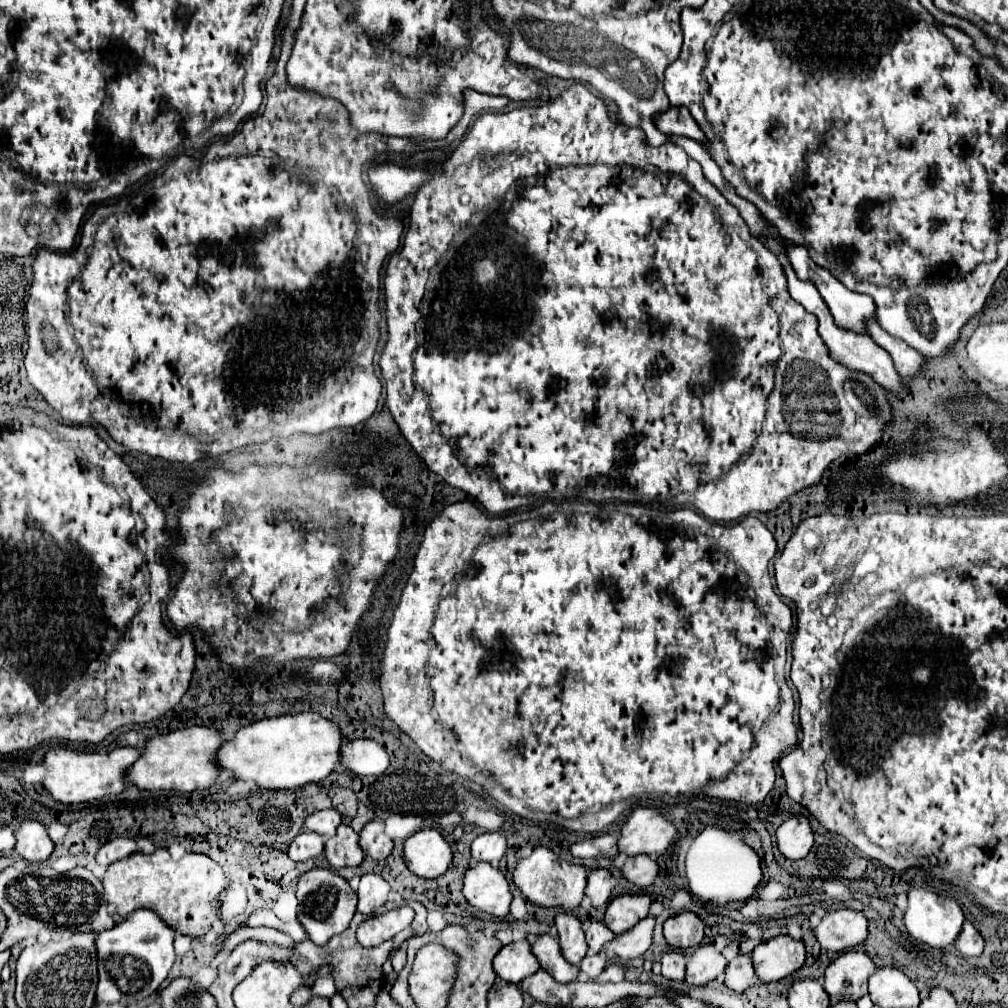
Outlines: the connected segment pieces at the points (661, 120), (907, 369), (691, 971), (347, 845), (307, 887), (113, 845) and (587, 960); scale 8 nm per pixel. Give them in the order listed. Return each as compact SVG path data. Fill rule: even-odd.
M676 106L670 108L666 114L658 116L658 130L662 130L668 136L688 136L694 138L698 142L702 142L702 146L708 150L710 142L706 140L704 132L700 130L700 126L694 122L694 118L690 116L690 112L684 106Z
M876 320L866 322L866 332L880 348L884 348L892 356L894 366L896 366L900 376L914 376L922 370L922 356L918 354L918 350L914 350L912 346L906 346L906 342L902 342L894 336L886 334L878 326Z
M702 944L690 958L686 966L686 984L704 986L710 980L716 980L726 968L726 958L712 946Z
M346 824L338 826L338 834L334 838L328 838L324 844L324 856L330 862L332 868L342 866L360 866L366 858L364 850L358 844L360 836Z
M314 868L302 874L296 896L298 896L298 920L306 928L310 940L318 946L326 944L334 934L340 934L342 930L346 930L346 926L350 924L356 912L356 892L342 876L326 868Z
M120 836L120 838L114 838L114 840L106 842L106 844L98 850L96 862L102 864L102 866L108 866L108 864L112 864L114 860L126 858L126 856L130 856L130 854L134 854L134 852L138 852L136 840L132 840L132 838L122 838L122 836Z
M598 952L598 954L586 954L582 964L580 964L580 972L584 972L588 978L596 978L604 966L608 964L608 958L604 952Z

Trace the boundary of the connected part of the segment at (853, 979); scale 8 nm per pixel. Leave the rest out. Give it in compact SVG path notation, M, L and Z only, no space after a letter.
M844 952L826 968L824 988L834 1000L858 1000L866 994L866 980L874 970L874 962L864 952Z

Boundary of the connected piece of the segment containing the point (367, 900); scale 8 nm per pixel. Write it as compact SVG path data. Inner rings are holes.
M364 874L356 892L358 892L358 912L370 916L376 910L380 910L382 904L388 900L390 886L382 876Z

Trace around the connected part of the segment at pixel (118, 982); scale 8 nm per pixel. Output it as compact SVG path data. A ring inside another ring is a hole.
M136 910L112 930L100 932L96 938L96 946L100 974L96 1002L106 1004L122 1002L124 1006L130 1006L154 994L176 960L174 930L166 926L166 922L154 910Z

